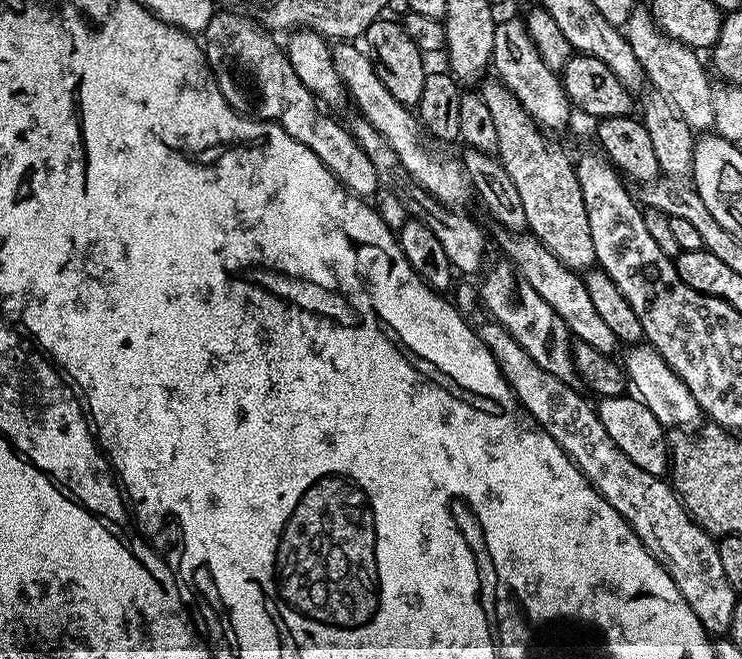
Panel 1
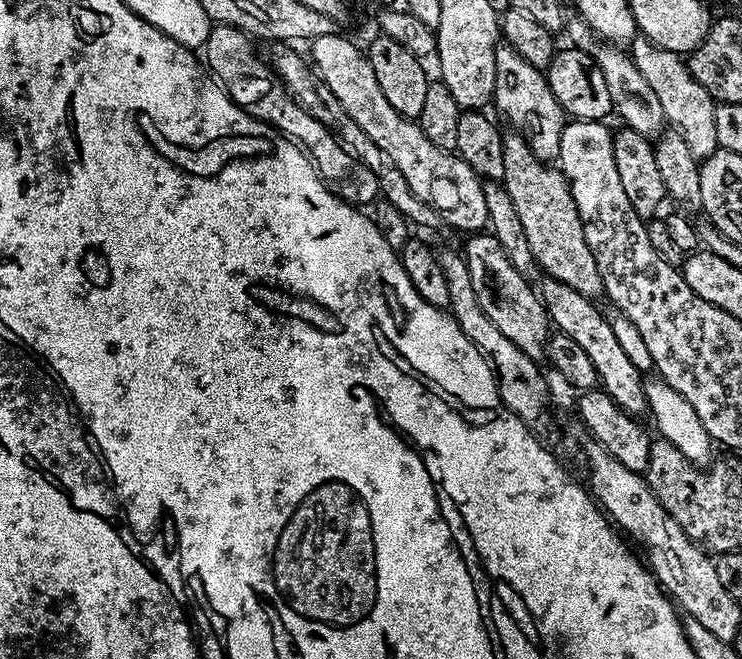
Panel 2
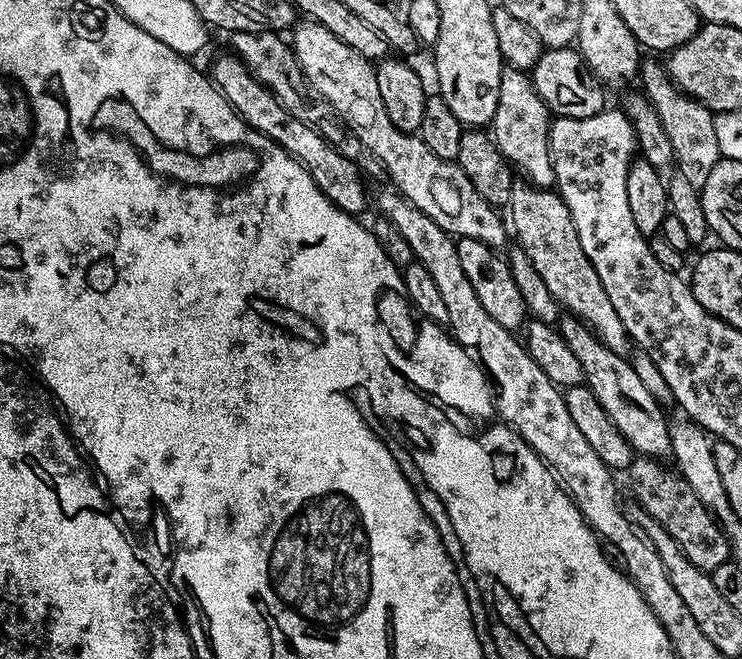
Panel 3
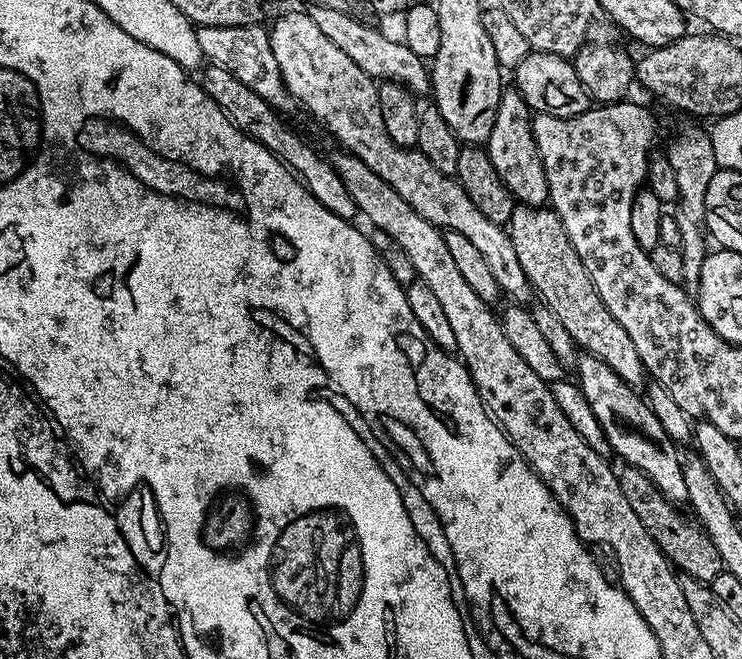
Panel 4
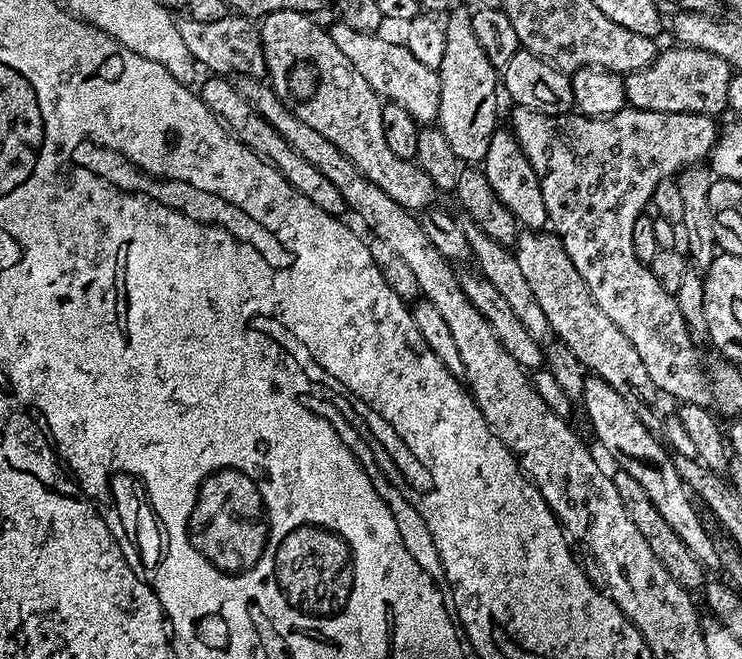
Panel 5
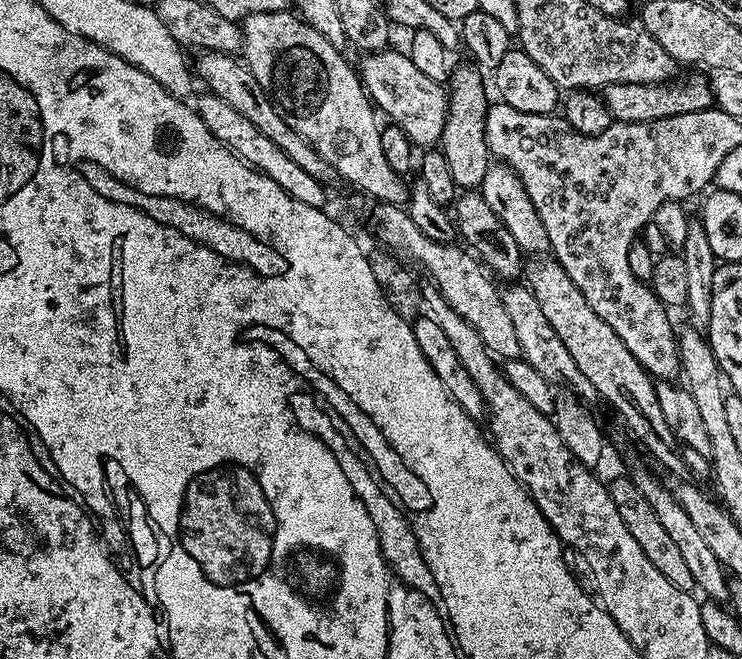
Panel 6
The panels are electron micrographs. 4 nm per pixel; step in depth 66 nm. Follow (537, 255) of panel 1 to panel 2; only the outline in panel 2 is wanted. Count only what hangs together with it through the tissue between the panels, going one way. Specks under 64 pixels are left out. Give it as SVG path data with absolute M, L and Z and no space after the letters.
M551 278L541 279L538 284L538 295L544 302L544 308L548 311L548 319L554 325L555 331L574 338L582 350L590 357L590 362L594 362L594 370L600 379L599 387L607 392L608 396L624 412L628 412L632 417L639 417L648 412L646 394L644 393L645 381L642 374L626 358L622 346L618 343L618 338L614 338L614 330L610 326L607 315L595 308L593 301L587 296L578 294L566 282L558 282Z

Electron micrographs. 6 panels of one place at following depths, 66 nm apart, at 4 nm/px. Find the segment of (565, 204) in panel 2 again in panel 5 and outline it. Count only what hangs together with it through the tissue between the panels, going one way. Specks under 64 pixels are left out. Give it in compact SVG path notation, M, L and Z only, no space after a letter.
M528 230L523 234L514 245L516 261L526 282L530 282L530 290L534 290L534 298L542 306L551 331L560 335L563 347L572 351L591 375L600 376L610 386L633 397L651 401L658 390L652 385L650 374L646 374L646 365L638 358L638 350L634 350L634 342L602 314L582 274L570 262L570 254L566 254L560 237L548 230Z

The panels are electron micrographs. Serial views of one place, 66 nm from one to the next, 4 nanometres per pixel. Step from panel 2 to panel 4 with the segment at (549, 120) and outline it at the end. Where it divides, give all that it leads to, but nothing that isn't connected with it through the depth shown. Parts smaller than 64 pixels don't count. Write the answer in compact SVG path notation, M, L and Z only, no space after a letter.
M504 90L500 94L498 114L494 118L494 130L486 141L486 151L498 178L512 191L513 197L524 206L544 206L549 203L548 183L544 173L544 162L536 149L536 139L532 133L533 113L520 93L515 90Z

